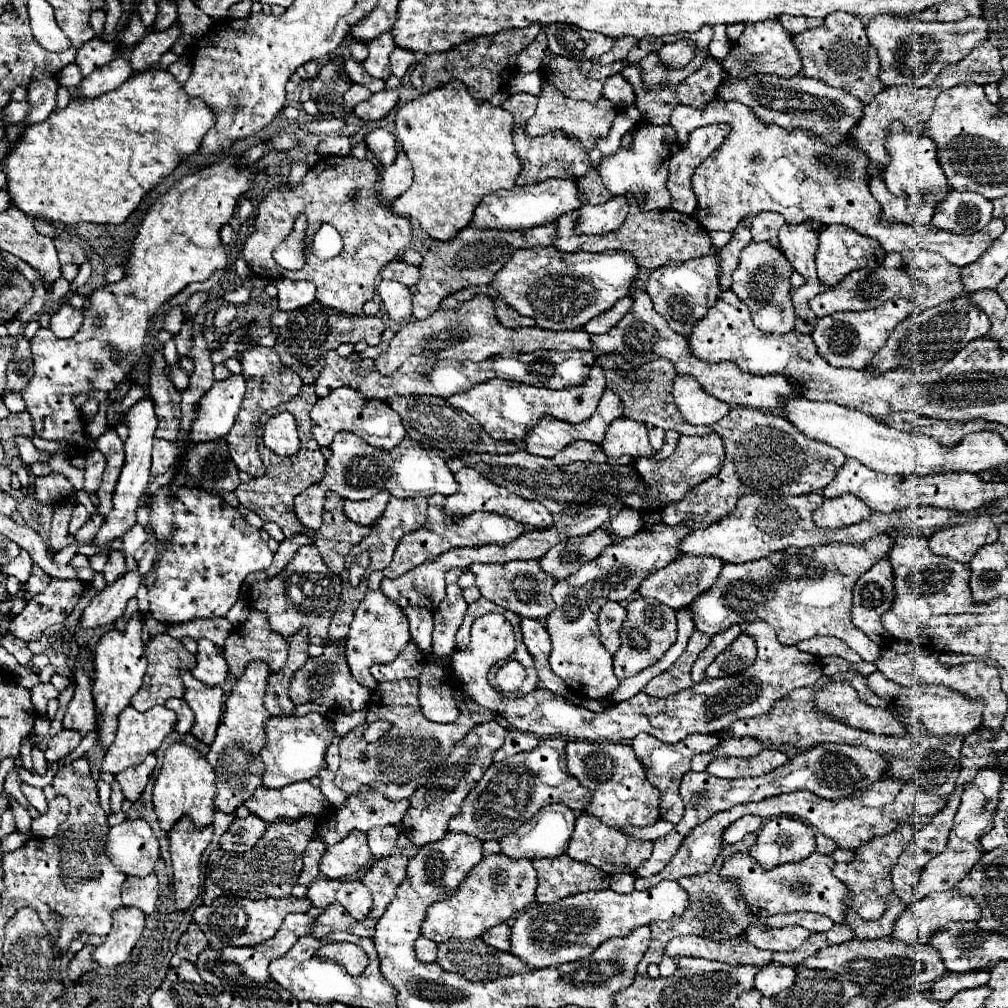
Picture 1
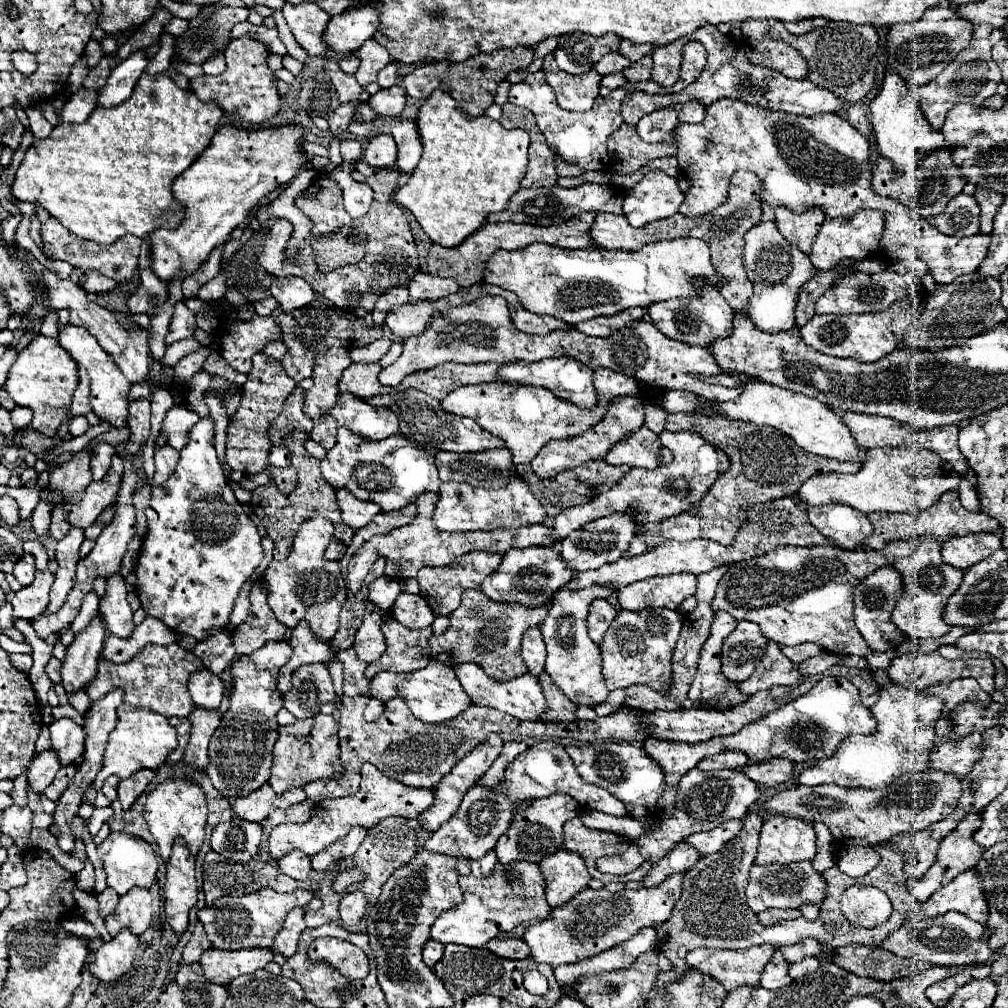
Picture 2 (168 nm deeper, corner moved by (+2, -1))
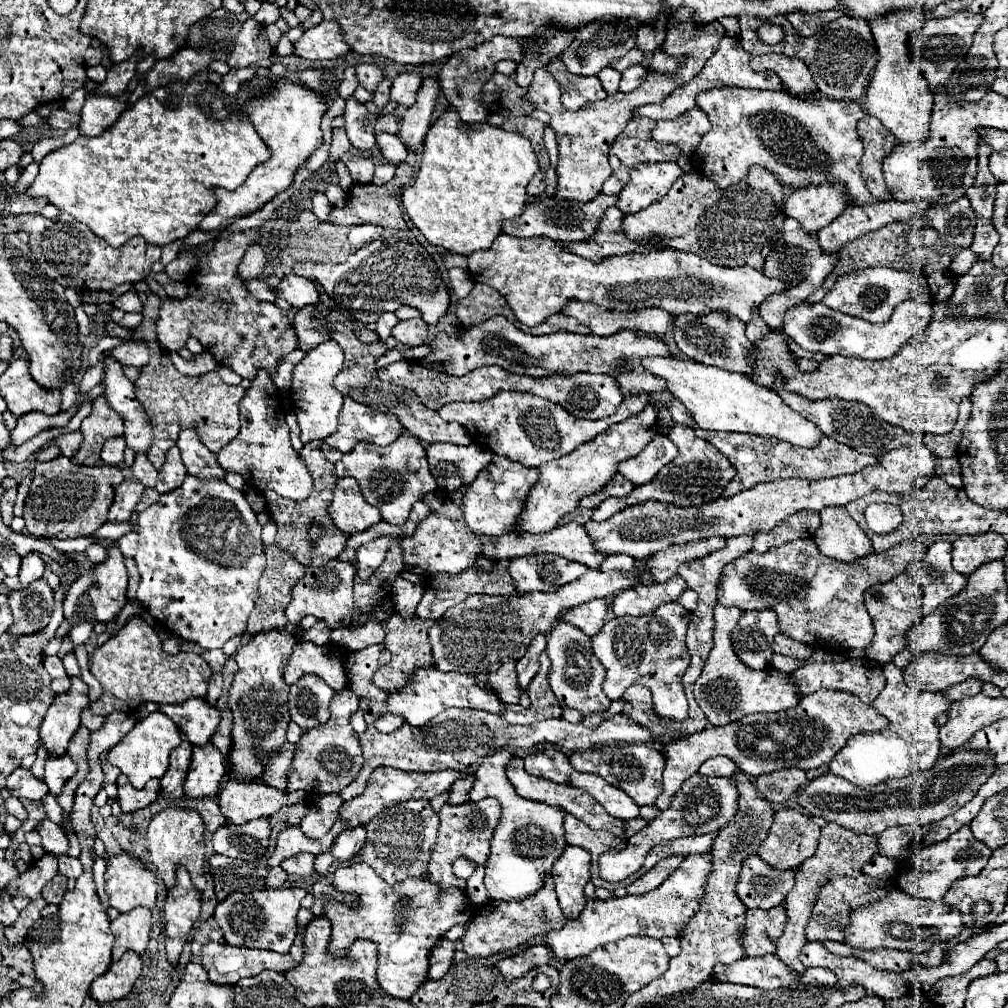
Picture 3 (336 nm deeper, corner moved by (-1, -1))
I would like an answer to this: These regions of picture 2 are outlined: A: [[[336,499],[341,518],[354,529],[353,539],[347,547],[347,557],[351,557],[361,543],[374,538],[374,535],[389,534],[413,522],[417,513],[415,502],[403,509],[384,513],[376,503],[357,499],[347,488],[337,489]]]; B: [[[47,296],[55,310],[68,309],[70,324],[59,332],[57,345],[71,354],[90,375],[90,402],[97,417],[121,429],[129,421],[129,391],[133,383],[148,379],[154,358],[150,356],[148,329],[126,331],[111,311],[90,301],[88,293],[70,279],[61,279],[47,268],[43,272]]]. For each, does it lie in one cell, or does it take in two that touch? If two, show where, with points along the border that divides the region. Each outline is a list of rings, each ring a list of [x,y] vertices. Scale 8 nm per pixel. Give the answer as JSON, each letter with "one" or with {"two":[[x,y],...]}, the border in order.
{"A":{"two":[[382,512],[376,514],[359,529],[354,530]]},"B":{"two":[[70,324],[86,328],[131,384]]}}

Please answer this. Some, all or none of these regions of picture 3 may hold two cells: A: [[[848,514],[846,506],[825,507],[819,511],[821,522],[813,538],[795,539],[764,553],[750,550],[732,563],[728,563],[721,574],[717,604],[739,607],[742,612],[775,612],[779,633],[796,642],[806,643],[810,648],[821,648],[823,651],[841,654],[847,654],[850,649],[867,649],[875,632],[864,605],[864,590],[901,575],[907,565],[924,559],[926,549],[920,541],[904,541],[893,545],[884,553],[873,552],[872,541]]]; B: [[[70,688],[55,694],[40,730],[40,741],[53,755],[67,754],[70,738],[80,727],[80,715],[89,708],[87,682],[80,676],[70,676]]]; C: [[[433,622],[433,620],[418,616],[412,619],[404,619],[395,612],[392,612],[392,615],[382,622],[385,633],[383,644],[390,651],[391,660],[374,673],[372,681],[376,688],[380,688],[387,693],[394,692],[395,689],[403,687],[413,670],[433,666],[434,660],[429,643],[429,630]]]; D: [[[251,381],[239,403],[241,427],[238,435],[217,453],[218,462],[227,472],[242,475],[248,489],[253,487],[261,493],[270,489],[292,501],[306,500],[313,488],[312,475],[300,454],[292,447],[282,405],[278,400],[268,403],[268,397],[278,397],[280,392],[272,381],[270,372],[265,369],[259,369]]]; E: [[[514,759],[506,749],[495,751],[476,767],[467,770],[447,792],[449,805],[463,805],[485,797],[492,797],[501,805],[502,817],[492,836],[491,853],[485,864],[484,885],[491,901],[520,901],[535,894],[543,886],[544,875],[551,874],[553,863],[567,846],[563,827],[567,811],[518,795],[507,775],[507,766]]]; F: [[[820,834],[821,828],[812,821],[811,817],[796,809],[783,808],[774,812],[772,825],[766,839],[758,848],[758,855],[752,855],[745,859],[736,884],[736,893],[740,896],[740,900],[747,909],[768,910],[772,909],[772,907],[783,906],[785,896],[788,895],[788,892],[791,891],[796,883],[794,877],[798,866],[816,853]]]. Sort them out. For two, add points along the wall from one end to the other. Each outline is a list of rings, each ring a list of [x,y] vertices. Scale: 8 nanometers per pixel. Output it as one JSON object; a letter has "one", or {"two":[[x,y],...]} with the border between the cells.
{"A":{"two":[[813,537],[815,545],[824,554],[841,561],[853,561],[872,552]]},"B":"one","C":"one","D":"one","E":{"two":[[474,768],[475,778],[468,794],[470,800]]},"F":{"two":[[757,855],[776,868],[796,868]]}}

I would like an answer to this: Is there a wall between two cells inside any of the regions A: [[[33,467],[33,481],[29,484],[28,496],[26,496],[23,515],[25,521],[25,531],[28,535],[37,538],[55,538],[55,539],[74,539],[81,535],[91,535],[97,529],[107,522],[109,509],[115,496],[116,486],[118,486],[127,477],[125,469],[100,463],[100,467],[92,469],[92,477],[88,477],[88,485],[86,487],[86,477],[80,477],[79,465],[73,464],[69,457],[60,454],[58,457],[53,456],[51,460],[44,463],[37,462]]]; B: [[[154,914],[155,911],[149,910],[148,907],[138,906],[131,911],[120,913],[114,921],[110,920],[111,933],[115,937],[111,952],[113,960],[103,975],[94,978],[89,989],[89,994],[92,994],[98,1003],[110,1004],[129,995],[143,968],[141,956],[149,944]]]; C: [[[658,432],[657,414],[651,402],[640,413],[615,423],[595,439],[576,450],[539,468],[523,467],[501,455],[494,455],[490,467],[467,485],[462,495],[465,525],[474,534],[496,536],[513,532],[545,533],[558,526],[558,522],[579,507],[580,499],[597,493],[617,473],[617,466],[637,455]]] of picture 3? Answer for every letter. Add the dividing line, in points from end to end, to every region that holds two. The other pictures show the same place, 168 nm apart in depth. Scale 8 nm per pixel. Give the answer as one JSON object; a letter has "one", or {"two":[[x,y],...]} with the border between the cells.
{"A":"one","B":{"two":[[140,956],[134,950],[128,949],[116,960],[112,960]]},"C":{"two":[[539,468],[538,477],[526,497],[525,509],[514,527],[515,531]]}}

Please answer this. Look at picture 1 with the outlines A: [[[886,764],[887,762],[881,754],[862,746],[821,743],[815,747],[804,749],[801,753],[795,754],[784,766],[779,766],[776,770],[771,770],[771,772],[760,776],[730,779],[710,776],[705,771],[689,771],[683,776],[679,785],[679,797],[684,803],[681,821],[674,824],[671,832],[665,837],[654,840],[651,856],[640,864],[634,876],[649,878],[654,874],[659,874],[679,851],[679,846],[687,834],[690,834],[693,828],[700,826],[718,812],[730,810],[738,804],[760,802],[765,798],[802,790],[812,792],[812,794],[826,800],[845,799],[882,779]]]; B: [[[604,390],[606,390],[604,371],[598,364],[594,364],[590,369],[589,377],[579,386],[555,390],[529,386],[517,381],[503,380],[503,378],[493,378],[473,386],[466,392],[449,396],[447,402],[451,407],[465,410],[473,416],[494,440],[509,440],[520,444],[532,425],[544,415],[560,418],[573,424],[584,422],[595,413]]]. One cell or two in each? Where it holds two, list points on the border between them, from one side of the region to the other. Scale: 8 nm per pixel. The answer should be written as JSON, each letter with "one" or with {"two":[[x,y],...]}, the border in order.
{"A":"one","B":"one"}

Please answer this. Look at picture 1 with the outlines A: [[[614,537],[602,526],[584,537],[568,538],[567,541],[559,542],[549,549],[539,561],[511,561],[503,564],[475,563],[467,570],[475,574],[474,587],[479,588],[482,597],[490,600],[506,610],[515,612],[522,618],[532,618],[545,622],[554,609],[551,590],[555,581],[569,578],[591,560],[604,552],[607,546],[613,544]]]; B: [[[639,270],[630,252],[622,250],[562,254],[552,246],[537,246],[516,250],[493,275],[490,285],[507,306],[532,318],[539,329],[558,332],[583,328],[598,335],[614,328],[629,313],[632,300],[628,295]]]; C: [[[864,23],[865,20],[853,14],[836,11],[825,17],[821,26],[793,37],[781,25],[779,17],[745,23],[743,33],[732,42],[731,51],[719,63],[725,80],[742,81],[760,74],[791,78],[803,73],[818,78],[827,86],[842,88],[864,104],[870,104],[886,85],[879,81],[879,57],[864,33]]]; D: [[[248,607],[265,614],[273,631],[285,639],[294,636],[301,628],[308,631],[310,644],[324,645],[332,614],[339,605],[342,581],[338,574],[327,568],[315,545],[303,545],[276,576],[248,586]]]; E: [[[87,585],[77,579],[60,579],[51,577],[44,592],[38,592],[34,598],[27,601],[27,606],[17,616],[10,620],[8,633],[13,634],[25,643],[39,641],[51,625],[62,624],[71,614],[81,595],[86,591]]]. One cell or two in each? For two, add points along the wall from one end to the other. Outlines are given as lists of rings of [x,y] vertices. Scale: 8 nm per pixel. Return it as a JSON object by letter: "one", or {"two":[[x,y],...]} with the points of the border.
{"A":{"two":[[538,561],[539,568],[555,580]]},"B":{"two":[[627,297],[621,297],[610,308],[591,317],[582,327]]},"C":{"two":[[792,37],[791,41],[800,56],[801,72]]},"D":"one","E":"one"}

